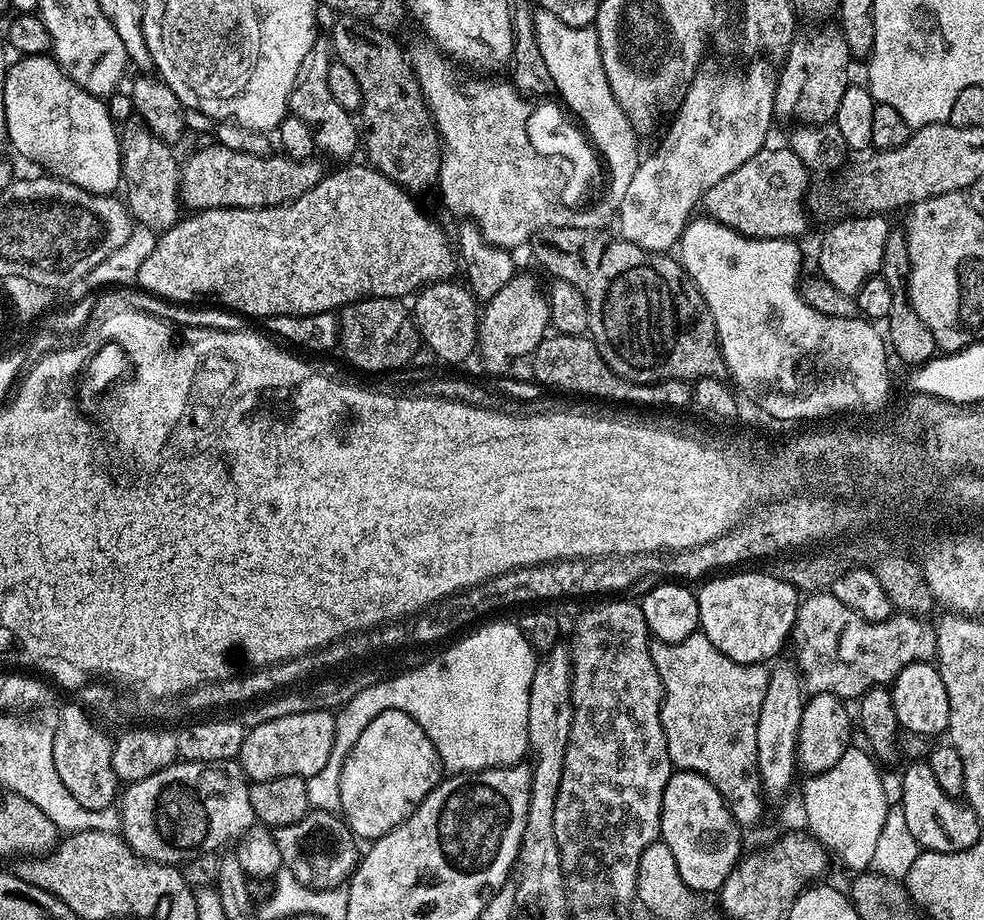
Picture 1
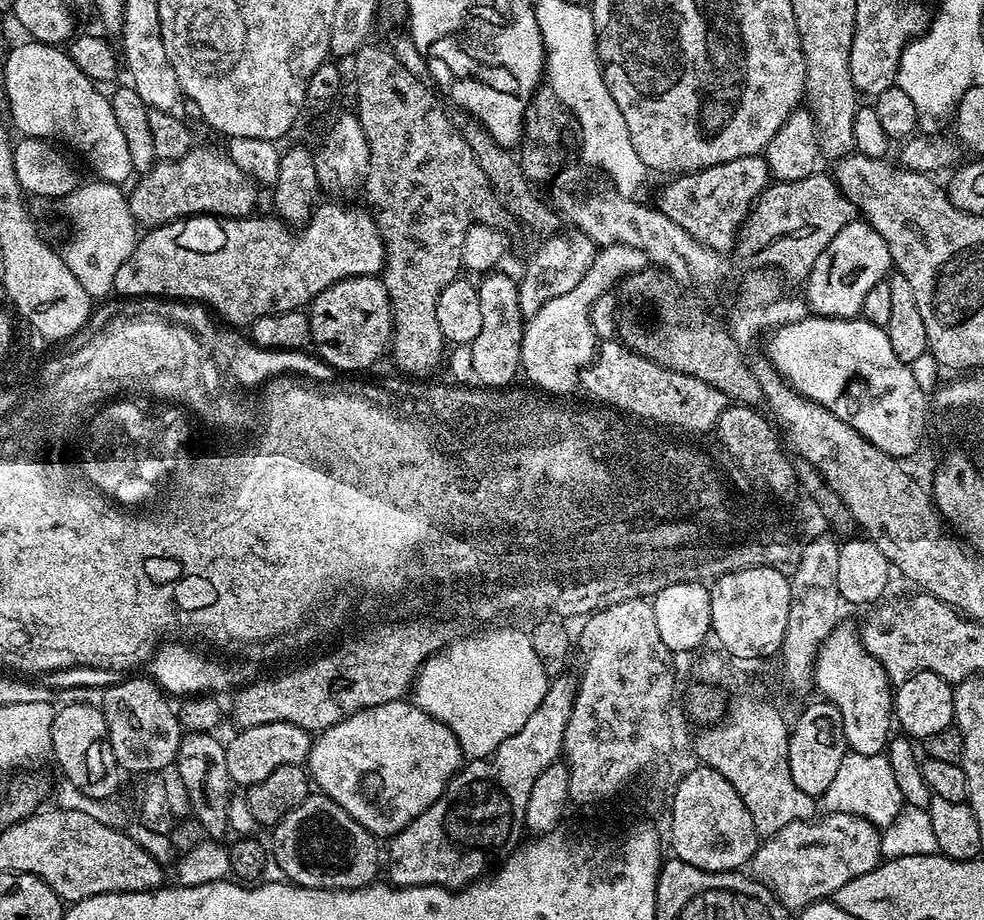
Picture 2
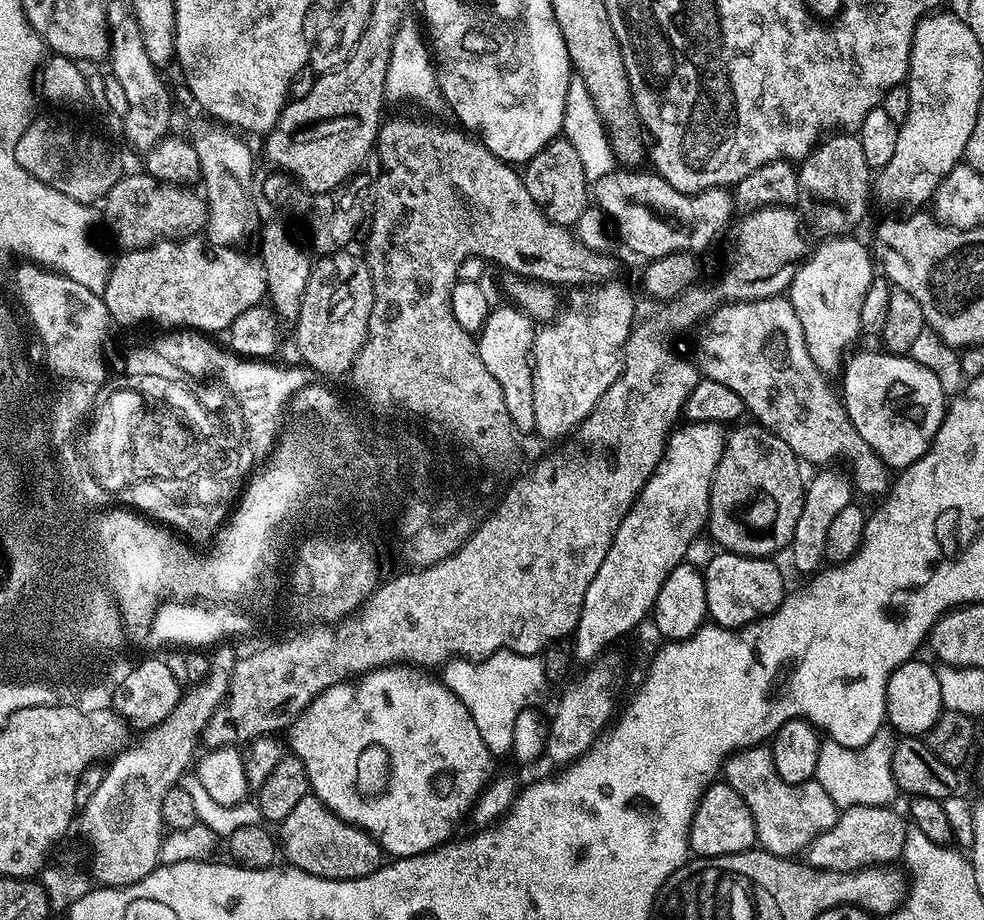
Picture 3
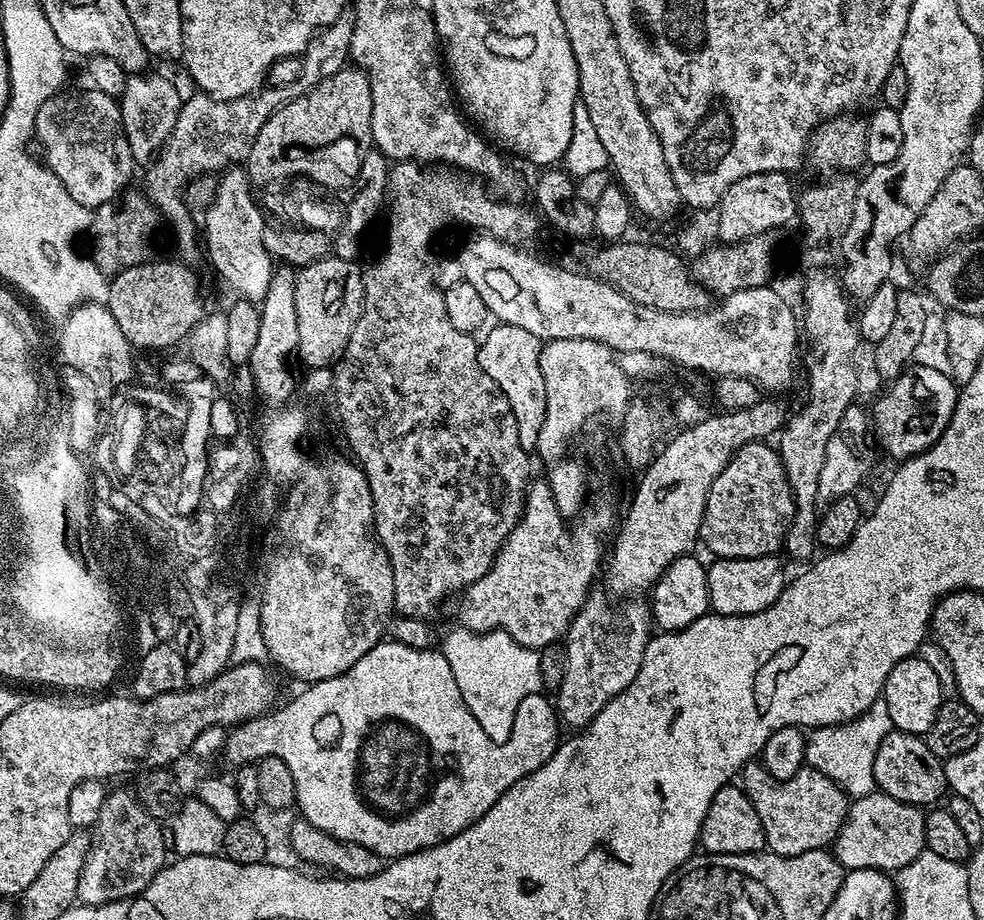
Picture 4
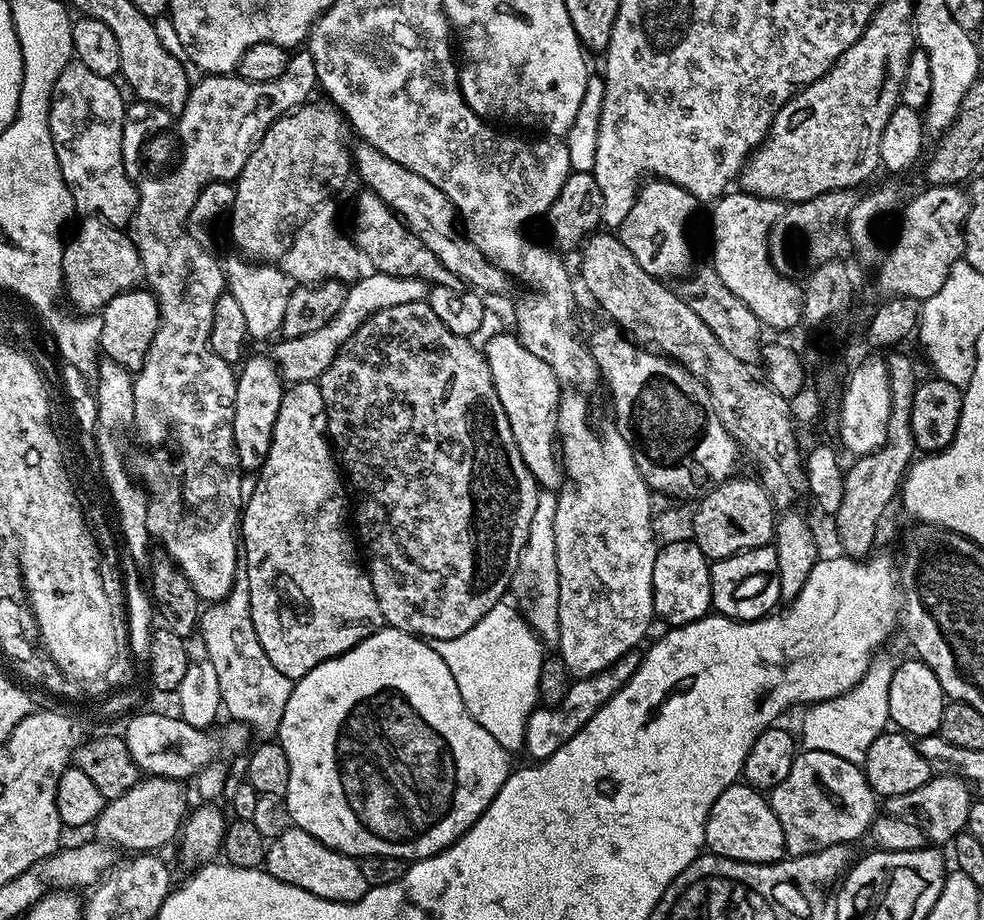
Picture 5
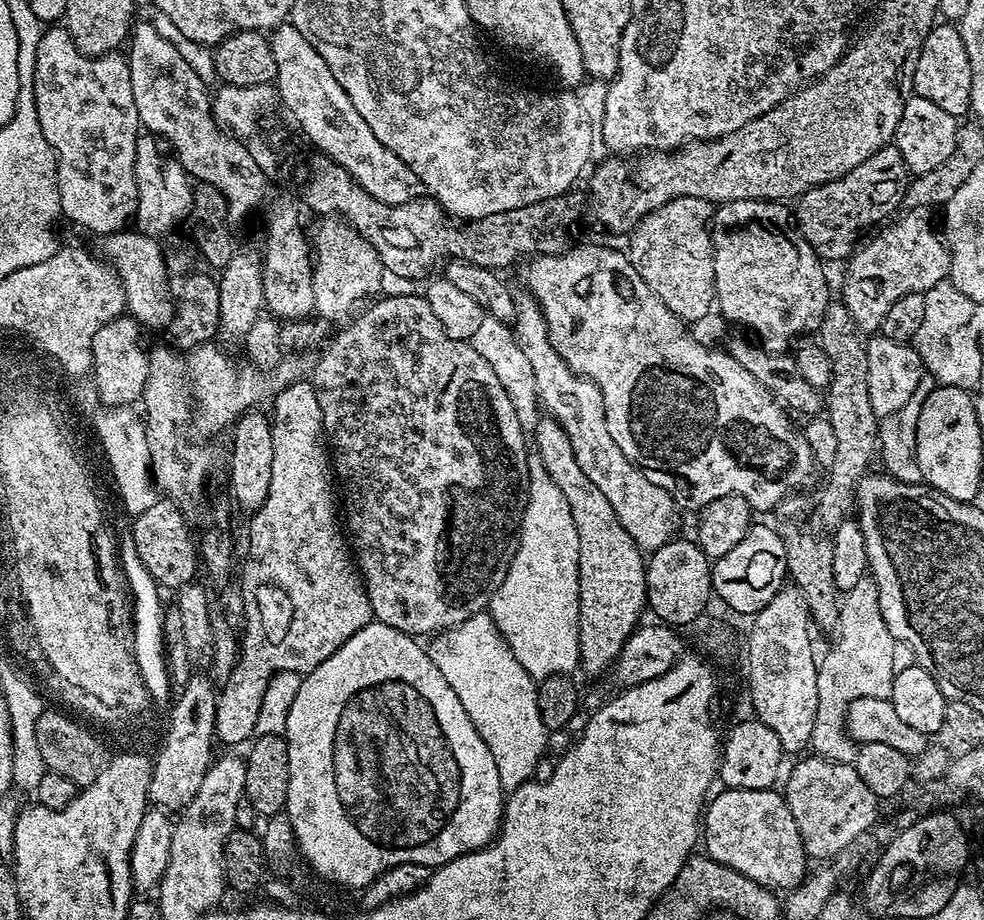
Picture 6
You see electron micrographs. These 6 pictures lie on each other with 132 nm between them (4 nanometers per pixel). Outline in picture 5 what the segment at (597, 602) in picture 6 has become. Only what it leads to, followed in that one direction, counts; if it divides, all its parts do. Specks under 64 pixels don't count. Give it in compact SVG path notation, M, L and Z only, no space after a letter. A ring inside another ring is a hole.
M502 330L483 345L482 355L490 366L490 378L506 410L518 454L530 470L537 485L544 490L556 490L565 483L566 476L562 471L562 460L558 455L558 437L556 434L556 415L562 395L562 381L535 354L530 354L526 346L511 331Z

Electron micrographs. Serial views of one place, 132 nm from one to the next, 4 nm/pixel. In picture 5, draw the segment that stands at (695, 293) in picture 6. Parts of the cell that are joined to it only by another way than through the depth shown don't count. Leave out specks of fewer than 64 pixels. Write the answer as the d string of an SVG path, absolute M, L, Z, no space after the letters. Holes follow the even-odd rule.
M649 179L636 193L636 201L634 206L630 206L630 214L626 214L626 218L620 223L618 235L622 246L626 246L626 250L630 250L634 258L638 258L638 266L642 266L646 274L657 280L667 281L668 276L683 277L693 267L688 223L696 208L698 201L694 194L682 190L682 186L669 180Z

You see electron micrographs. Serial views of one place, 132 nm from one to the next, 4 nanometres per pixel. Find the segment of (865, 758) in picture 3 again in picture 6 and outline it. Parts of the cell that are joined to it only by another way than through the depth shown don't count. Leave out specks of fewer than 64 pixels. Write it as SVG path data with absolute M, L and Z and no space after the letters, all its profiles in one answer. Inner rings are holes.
M871 575L862 578L854 590L843 593L840 606L840 633L836 645L819 661L818 674L818 714L814 718L814 734L811 751L830 762L855 765L856 741L848 736L844 720L848 717L848 704L858 698L889 699L892 683L898 671L896 648L898 642L890 634L880 609L878 586Z

